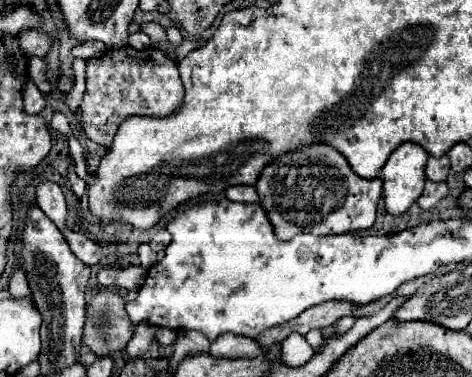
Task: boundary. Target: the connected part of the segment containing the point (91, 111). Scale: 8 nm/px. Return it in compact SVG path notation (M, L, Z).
M132 47L112 49L102 57L86 59L86 93L80 103L82 131L98 145L108 147L118 125L132 115L170 115L184 97L178 63L160 49L136 51Z

